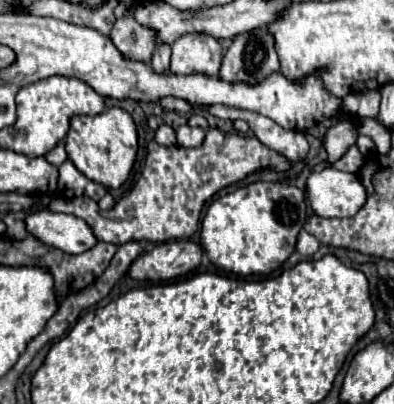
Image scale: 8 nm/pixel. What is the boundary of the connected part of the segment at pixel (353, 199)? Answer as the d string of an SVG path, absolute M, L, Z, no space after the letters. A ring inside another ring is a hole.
M334 168L312 172L306 180L306 194L314 214L322 218L354 216L366 202L358 176Z

